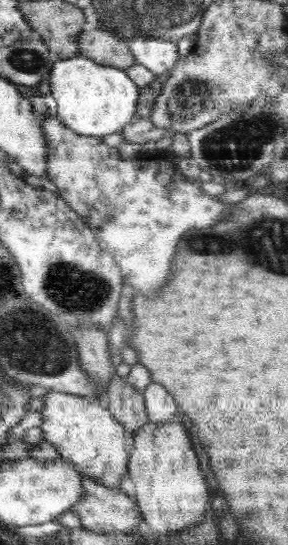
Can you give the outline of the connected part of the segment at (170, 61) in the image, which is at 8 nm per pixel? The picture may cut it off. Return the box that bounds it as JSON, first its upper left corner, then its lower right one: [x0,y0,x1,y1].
[127,37,181,75]

